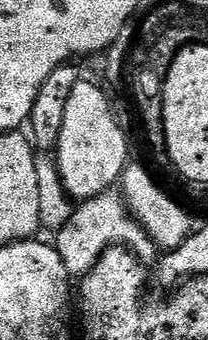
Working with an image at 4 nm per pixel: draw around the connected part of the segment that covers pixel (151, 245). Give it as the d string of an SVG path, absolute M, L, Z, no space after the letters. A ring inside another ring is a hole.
M114 192L102 193L81 201L70 213L69 220L54 236L54 247L71 277L80 278L90 272L104 250L128 247L142 265L152 268L160 256L157 244L126 209L123 199Z

